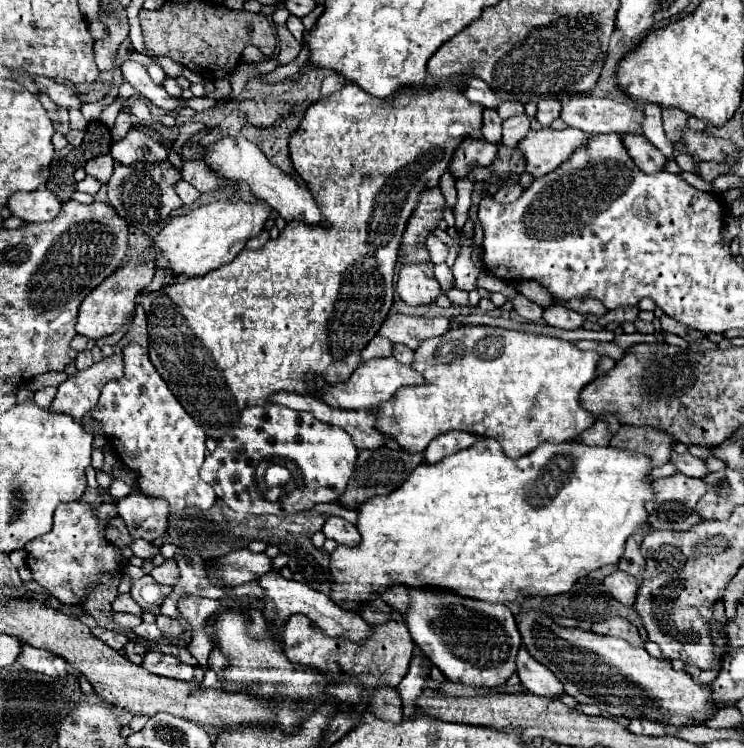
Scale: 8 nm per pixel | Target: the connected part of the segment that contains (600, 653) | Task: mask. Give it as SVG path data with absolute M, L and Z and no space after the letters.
M523 609L519 615L519 631L523 637L523 645L527 651L543 665L547 665L557 679L563 683L563 689L567 695L571 695L579 703L597 705L603 713L609 713L613 717L627 717L627 719L649 719L663 725L675 725L675 727L693 727L709 721L715 717L717 705L711 697L711 683L703 685L695 677L691 677L685 671L679 671L673 667L667 659L655 659L651 657L643 647L633 647L631 643L607 635L597 635L591 631L581 629L565 629L555 625L547 615L537 611Z

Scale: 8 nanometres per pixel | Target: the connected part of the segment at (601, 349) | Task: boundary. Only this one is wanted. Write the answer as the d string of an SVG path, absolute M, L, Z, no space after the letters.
M577 341L575 347L579 347L581 351L583 351L583 349L593 349L593 351L597 351L599 355L607 355L607 357L611 357L611 359L615 359L615 361L617 361L619 355L625 353L625 351L623 351L621 347L617 347L615 343L601 343L601 341Z

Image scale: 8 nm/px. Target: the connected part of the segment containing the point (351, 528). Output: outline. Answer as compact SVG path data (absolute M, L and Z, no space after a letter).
M327 517L325 525L323 525L323 533L329 537L329 539L335 539L337 543L345 543L345 545L355 545L359 543L359 531L353 523L341 519L341 517Z

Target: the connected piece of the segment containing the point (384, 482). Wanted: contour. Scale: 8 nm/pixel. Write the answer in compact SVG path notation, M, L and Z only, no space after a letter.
M379 447L373 451L359 451L357 457L357 465L355 471L349 479L349 485L345 489L345 493L339 497L339 505L347 507L347 509L359 509L359 505L375 495L387 495L391 491L395 491L397 487L401 487L405 483L405 479L413 473L413 469L417 465L421 465L425 461L423 453L405 453L405 451L391 451L387 447Z

